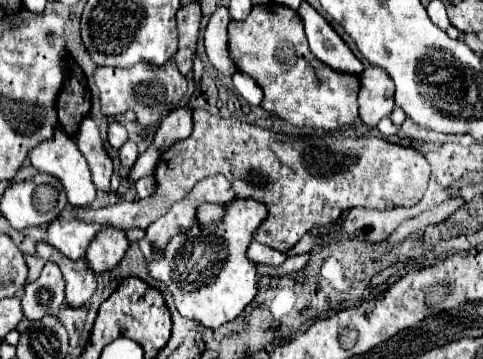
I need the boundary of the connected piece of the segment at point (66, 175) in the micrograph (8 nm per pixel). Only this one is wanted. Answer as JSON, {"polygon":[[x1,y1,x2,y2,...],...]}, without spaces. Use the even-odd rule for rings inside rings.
{"polygon":[[55,128,53,132,53,138,49,140,43,140,41,144,37,144,31,152,29,152,29,160,33,164,33,168,37,168,39,172,45,172,45,174,53,174,61,180,65,192,67,192,67,198,69,198,69,204,71,206,89,206,95,198,95,186,91,182,91,174,89,174,89,166,87,166,87,160,85,156,81,154,81,150,77,148,75,140,71,136,67,136,61,128]]}

